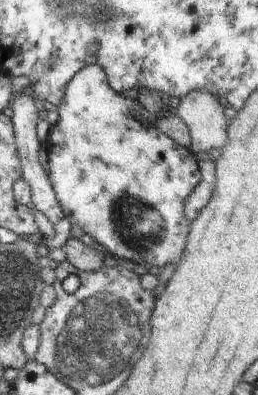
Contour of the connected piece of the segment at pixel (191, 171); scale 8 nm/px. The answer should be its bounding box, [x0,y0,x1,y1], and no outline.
[44,64,200,268]

